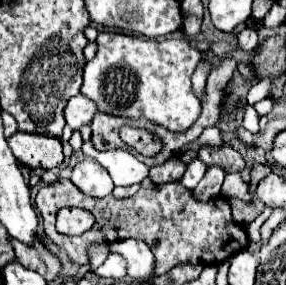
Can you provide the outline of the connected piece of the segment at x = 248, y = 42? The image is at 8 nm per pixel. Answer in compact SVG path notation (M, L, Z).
M245 28L237 38L239 38L239 46L241 46L245 52L255 50L255 46L259 44L259 40L257 40L257 30L255 30L255 28Z

